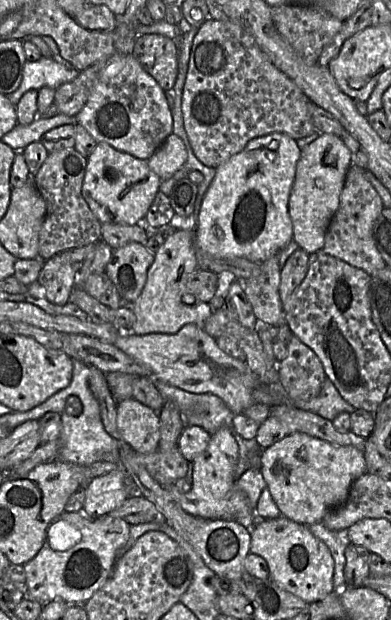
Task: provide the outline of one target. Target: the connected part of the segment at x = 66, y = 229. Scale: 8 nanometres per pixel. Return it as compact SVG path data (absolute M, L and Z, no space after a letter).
M75 148L48 153L32 180L46 202L47 210L39 233L39 258L47 260L62 252L95 244L102 238L101 222L82 195L87 158Z

